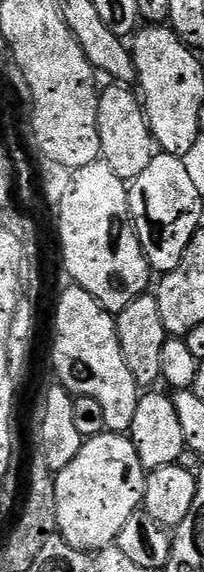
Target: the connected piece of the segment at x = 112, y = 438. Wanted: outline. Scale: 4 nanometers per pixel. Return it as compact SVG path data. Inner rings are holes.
M103 432L96 437L87 438L84 446L74 455L70 467L56 474L56 498L58 499L59 536L70 543L70 547L85 551L99 551L109 548L115 542L118 531L126 524L126 519L134 515L144 504L144 483L146 470L142 459L138 459L138 451L134 447L131 436L118 433Z

